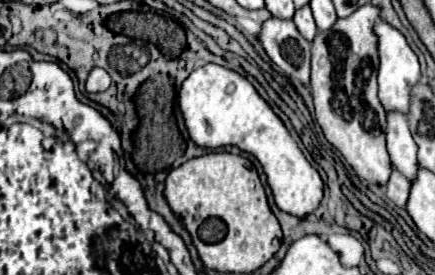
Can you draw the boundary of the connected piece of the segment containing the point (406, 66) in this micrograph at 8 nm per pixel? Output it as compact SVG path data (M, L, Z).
M379 20L373 28L375 36L377 36L377 48L379 48L379 100L385 106L385 110L389 112L403 112L407 114L409 108L409 90L413 84L419 82L419 62L415 52L409 48L405 36L393 28L389 22Z

